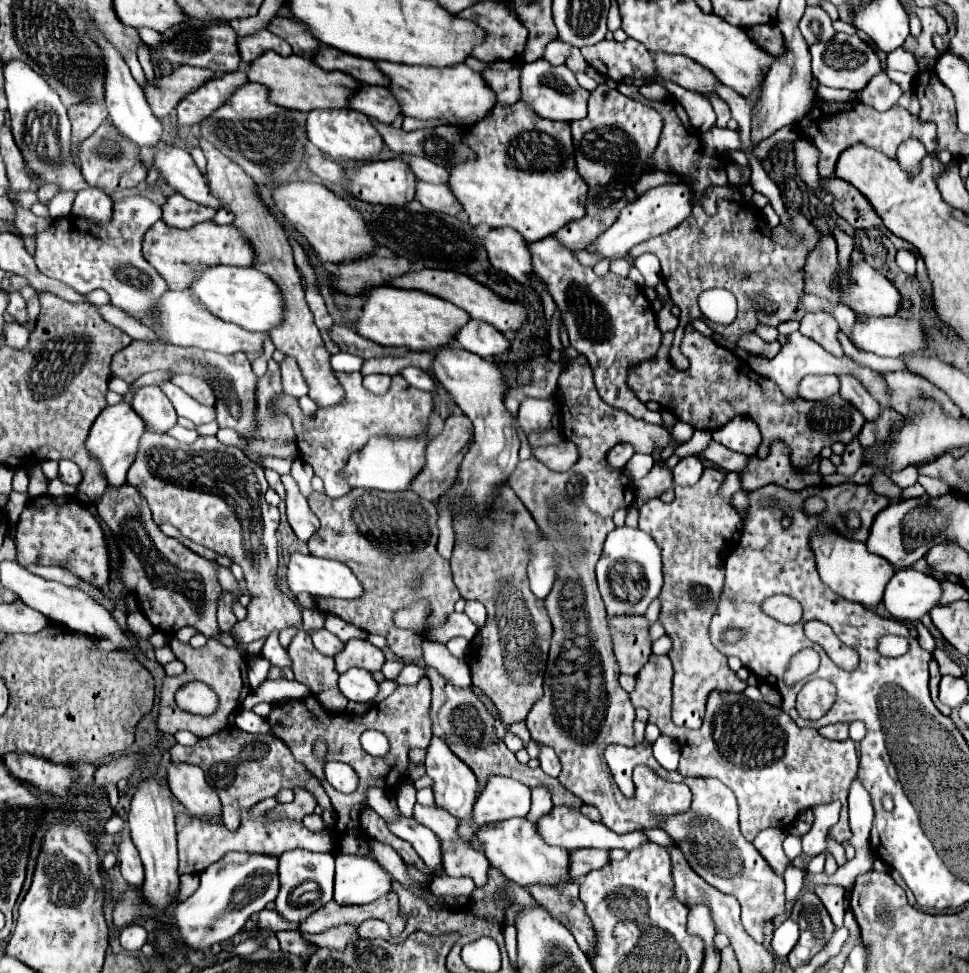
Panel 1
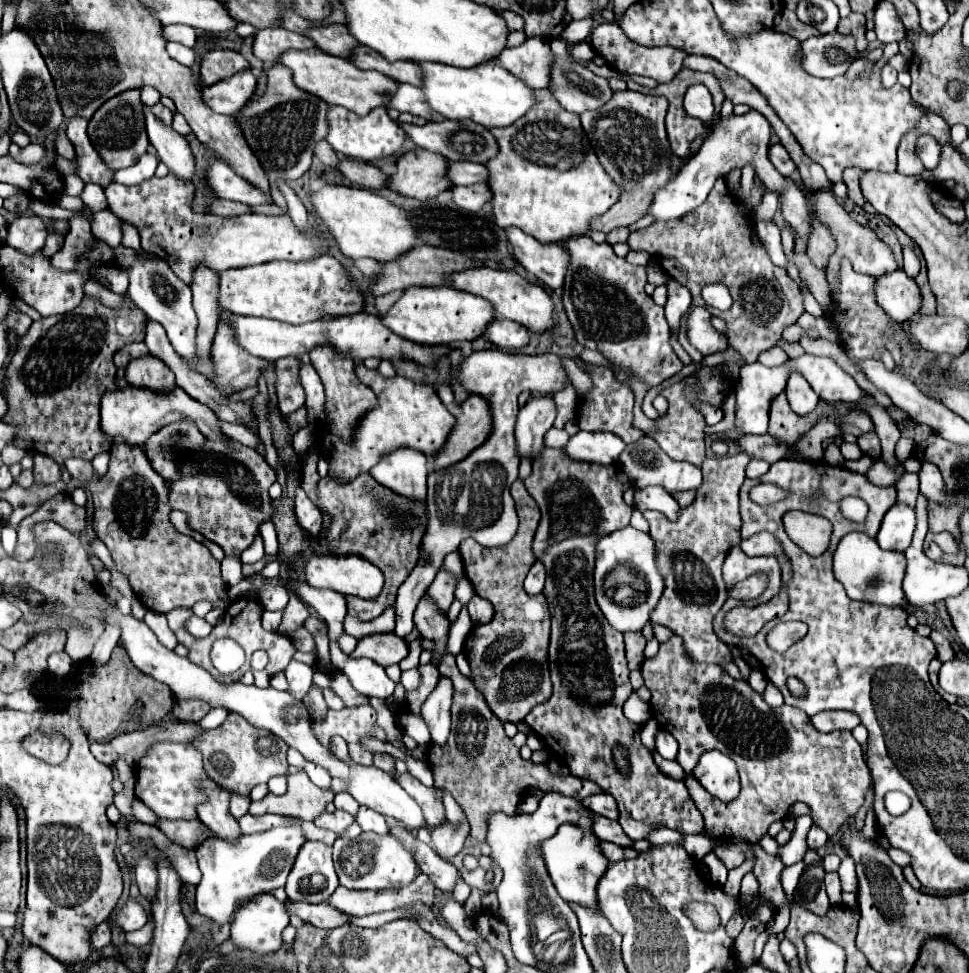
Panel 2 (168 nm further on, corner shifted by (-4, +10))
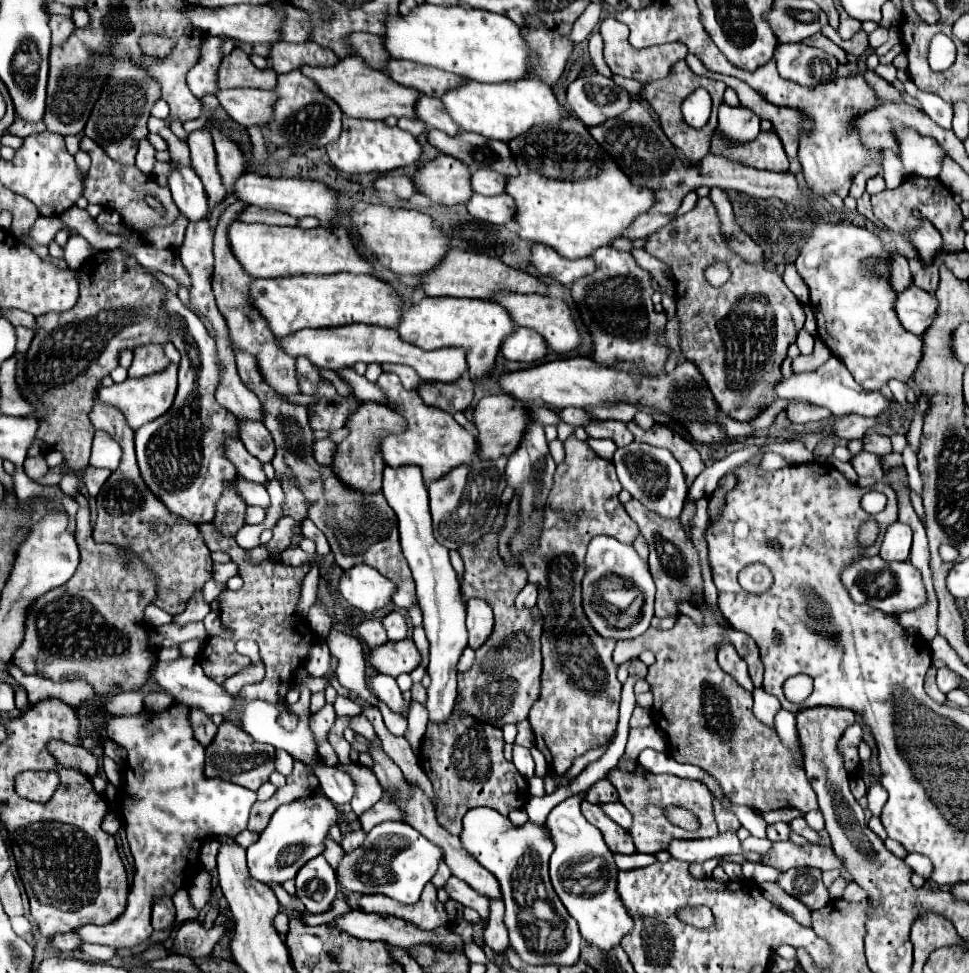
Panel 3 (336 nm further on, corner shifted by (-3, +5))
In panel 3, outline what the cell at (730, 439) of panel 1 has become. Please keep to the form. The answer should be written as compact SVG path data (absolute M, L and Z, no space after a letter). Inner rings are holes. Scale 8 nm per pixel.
M831 357L825 365L821 365L817 371L805 371L805 373L791 373L789 377L783 377L775 389L777 395L785 399L805 399L809 403L821 405L829 409L835 417L849 415L849 413L859 413L865 417L877 417L881 413L889 413L889 401L879 393L879 391L865 391L855 379L849 375L847 367L837 359Z

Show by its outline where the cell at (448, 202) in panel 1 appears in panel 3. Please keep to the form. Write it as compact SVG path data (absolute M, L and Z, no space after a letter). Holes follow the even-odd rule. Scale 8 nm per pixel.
M473 193L471 199L467 201L467 211L475 219L481 219L493 225L507 225L515 215L515 203L505 193L493 195L493 197Z

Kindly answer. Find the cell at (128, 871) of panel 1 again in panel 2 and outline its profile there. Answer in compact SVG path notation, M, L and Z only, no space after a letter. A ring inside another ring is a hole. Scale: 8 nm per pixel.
M150 858L138 860L134 872L136 872L136 882L140 888L140 894L152 902L156 898L156 890L158 890L158 870L156 870L154 860L150 860Z

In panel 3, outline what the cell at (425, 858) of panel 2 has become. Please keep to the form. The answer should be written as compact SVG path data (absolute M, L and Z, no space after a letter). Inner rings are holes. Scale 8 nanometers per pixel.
M451 877L445 883L443 889L447 891L449 899L453 899L453 901L465 905L465 907L475 909L481 915L481 919L487 919L489 917L489 899L483 897L483 895L479 895L477 891L473 891L465 881L461 881L457 877Z

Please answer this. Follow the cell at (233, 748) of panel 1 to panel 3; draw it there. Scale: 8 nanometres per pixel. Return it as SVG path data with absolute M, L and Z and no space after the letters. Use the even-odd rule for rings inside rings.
M223 721L219 725L219 731L213 739L213 743L205 751L207 761L205 761L205 775L207 777L219 777L223 781L237 783L241 787L247 787L251 791L257 791L265 781L269 781L269 775L275 771L275 747L255 743L243 729L237 725Z

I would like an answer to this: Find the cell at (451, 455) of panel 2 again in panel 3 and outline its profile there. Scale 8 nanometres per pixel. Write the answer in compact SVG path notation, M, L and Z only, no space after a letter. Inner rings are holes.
M489 395L483 397L475 411L473 411L473 423L477 427L477 457L479 459L499 459L501 455L511 455L517 445L519 439L529 423L525 405L515 401L509 395Z

